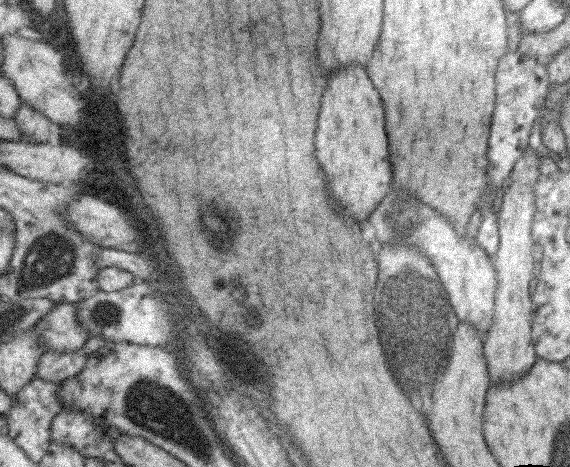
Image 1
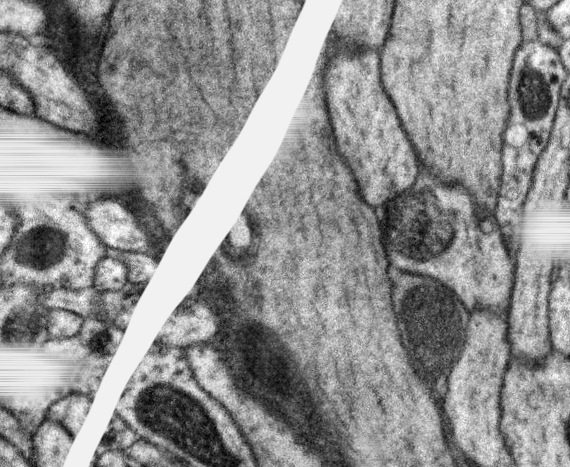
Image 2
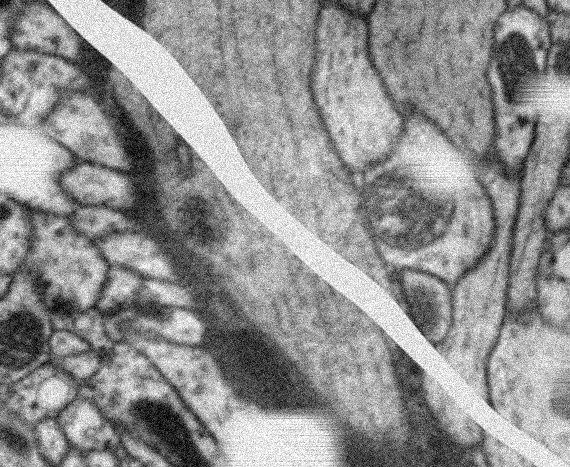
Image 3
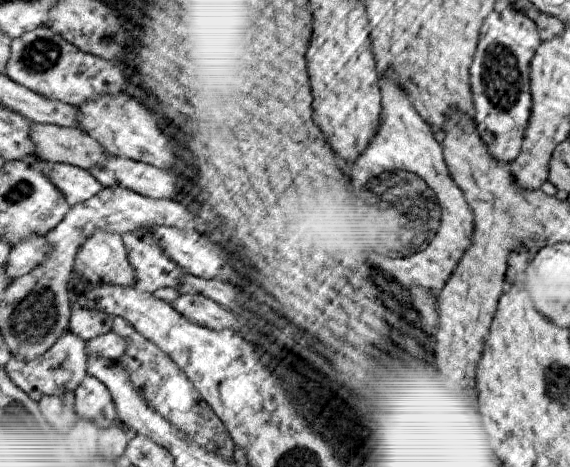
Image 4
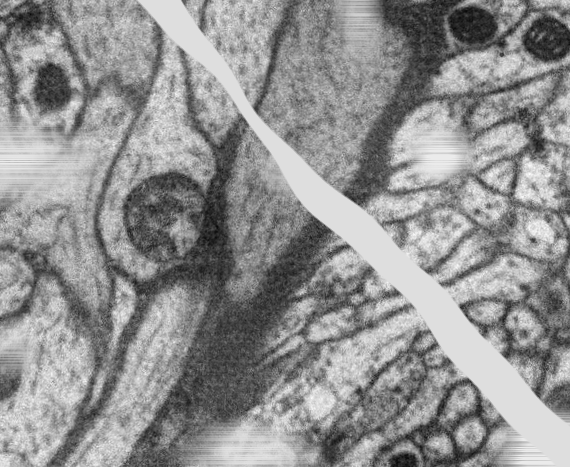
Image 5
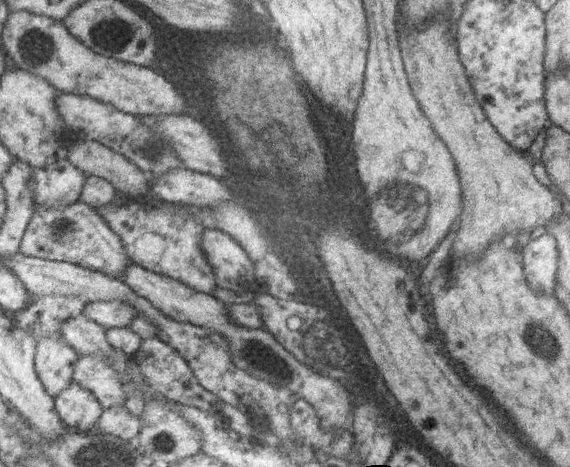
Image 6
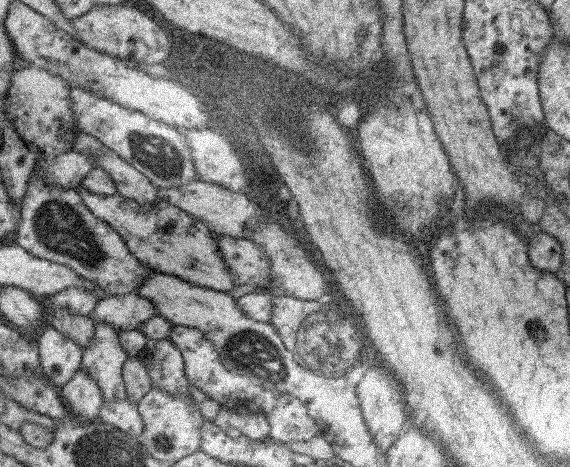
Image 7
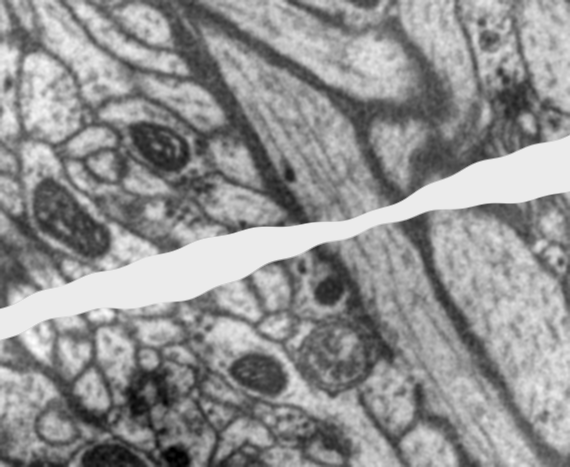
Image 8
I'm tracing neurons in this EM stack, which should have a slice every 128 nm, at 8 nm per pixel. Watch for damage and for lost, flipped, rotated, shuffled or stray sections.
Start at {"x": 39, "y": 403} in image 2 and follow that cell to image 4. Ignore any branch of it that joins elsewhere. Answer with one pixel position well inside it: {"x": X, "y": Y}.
{"x": 62, "y": 369}

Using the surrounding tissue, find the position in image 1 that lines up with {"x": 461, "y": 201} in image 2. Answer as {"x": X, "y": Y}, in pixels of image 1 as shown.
{"x": 441, "y": 192}

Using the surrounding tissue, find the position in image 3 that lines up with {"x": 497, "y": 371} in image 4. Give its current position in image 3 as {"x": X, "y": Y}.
{"x": 503, "y": 365}

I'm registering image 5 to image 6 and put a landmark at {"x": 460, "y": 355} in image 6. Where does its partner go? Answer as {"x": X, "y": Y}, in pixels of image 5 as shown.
{"x": 94, "y": 370}

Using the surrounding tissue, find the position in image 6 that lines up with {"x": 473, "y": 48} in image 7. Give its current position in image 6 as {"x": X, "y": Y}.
{"x": 469, "y": 48}

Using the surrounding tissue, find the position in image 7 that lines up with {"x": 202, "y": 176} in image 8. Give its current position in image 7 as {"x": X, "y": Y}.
{"x": 205, "y": 186}

